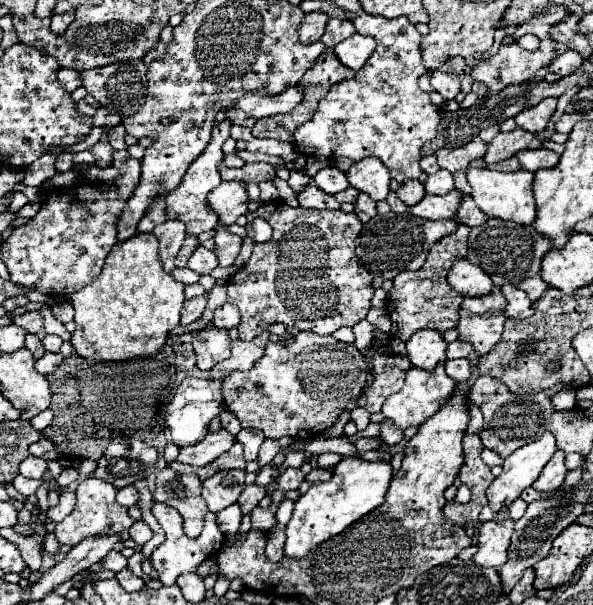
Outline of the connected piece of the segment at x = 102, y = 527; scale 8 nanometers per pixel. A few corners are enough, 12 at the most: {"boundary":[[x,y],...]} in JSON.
{"boundary":[[104,479],[78,485],[74,511],[56,525],[64,545],[134,525]]}

